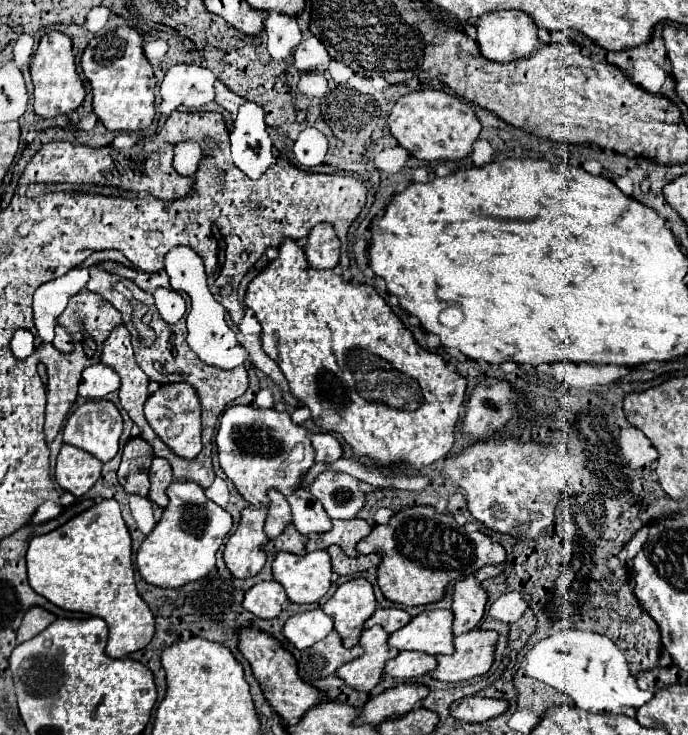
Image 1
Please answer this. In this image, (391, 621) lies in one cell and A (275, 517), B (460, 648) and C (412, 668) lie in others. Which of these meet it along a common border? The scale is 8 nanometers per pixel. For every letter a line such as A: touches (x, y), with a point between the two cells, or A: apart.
A: apart
B: apart
C: apart

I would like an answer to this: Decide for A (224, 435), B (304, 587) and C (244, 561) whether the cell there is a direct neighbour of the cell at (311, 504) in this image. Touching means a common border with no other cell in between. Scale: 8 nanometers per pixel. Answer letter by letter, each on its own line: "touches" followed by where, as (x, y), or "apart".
A: touches (292, 491)
B: apart
C: apart

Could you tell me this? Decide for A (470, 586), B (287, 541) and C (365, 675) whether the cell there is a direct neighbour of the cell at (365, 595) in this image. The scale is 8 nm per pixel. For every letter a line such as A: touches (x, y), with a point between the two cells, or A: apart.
A: apart
B: apart
C: touches (359, 636)

